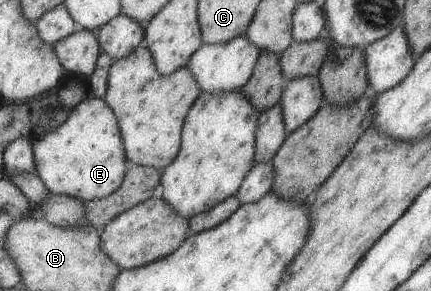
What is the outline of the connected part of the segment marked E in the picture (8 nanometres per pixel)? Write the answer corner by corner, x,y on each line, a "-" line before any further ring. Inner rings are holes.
94,95
70,110
68,119
54,131
31,141
37,174
52,194
87,202
114,193
124,181
127,155
114,110

